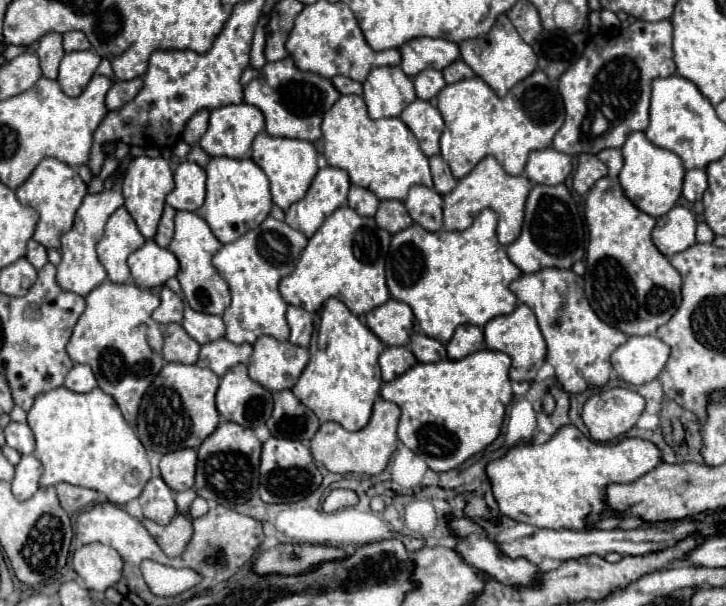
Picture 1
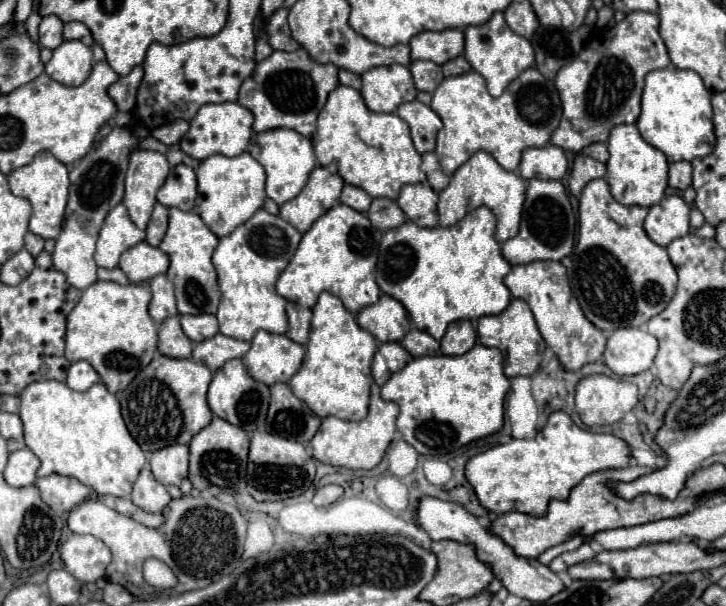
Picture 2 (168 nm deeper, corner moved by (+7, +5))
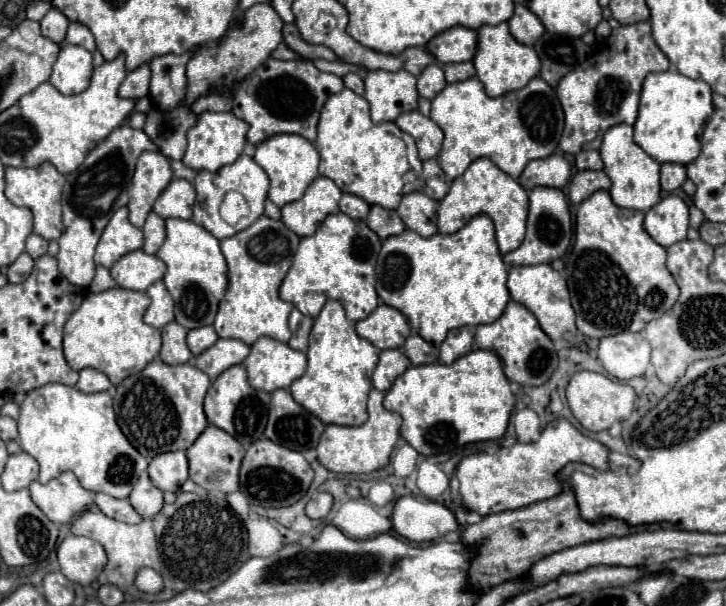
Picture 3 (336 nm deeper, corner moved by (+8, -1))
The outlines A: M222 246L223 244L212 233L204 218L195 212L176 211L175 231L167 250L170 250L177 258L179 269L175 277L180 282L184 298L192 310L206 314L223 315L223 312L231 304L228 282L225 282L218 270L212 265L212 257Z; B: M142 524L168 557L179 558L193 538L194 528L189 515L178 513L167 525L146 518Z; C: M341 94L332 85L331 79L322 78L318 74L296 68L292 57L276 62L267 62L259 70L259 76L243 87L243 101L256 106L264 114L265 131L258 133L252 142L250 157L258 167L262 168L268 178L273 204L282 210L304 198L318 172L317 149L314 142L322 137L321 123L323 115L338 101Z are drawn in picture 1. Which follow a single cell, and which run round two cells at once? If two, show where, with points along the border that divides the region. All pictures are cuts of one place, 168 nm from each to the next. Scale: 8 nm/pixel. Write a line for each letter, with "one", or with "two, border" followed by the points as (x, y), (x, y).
A: one
B: one
C: two, border (265, 131), (271, 135), (307, 139), (313, 143)

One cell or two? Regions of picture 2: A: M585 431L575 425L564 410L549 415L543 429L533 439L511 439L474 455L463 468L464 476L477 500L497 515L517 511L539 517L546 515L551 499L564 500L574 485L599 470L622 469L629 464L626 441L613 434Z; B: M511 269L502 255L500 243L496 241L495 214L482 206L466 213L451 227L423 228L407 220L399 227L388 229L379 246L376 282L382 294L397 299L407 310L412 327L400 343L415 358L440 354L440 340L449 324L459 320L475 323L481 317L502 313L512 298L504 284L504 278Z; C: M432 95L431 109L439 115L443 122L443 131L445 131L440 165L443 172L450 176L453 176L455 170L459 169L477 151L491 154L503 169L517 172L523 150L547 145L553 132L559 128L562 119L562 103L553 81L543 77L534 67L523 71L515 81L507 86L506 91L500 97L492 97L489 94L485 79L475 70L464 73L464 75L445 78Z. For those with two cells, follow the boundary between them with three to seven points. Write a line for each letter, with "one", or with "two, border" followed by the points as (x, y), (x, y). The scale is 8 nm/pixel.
A: one
B: two, border (412, 326), (428, 332), (439, 341)
C: one

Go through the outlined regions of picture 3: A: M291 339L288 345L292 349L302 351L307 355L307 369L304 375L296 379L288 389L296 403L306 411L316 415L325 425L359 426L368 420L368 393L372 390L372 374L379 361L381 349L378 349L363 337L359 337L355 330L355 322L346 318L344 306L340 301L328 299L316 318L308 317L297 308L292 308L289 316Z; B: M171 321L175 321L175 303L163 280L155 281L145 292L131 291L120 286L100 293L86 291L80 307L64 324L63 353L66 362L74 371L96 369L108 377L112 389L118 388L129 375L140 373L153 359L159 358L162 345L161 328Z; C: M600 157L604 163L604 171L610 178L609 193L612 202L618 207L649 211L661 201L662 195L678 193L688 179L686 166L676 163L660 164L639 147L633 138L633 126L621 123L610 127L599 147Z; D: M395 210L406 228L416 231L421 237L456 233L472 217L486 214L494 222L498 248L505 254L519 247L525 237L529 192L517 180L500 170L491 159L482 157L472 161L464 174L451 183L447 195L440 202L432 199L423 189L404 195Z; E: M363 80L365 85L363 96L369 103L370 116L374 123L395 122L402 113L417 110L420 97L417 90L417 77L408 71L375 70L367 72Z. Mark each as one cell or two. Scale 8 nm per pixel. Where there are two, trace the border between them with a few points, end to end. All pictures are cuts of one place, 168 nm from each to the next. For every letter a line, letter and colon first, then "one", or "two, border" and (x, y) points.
A: two, border (313, 318), (309, 336), (305, 354)
B: two, border (145, 292), (150, 301), (142, 317), (148, 324), (160, 329)
C: two, border (661, 164), (659, 169), (659, 185), (662, 193)
D: two, border (438, 202), (436, 222), (439, 232)
E: one

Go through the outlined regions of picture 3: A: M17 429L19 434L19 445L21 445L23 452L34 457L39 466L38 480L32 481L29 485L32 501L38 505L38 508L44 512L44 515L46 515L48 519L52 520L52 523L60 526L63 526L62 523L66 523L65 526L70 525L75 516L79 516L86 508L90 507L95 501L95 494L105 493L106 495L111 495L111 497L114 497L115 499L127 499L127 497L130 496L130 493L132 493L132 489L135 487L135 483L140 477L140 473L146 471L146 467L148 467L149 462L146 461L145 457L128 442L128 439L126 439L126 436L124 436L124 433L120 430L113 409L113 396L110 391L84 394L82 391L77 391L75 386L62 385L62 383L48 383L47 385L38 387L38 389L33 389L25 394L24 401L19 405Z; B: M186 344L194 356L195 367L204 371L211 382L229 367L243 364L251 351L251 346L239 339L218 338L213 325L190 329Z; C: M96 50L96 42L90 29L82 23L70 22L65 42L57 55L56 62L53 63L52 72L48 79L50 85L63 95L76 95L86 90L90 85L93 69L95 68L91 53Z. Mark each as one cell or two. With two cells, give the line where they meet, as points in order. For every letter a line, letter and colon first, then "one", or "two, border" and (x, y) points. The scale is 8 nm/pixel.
A: two, border (36, 480), (45, 483), (61, 472), (69, 470), (85, 488), (94, 494)
B: two, border (219, 338), (206, 348), (194, 357)
C: two, border (64, 43), (69, 42), (83, 46), (90, 53)

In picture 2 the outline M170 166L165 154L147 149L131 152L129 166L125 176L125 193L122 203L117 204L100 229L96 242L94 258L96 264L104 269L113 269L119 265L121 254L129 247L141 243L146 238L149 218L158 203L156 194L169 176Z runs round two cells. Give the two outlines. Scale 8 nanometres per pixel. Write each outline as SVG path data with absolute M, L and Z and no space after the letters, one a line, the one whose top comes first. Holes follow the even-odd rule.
M147 149L131 152L122 202L129 218L139 229L146 230L158 203L157 191L165 183L169 172L170 166L165 154Z
M123 202L117 204L100 229L94 253L96 264L104 269L117 267L121 254L145 238L145 230L133 224Z

